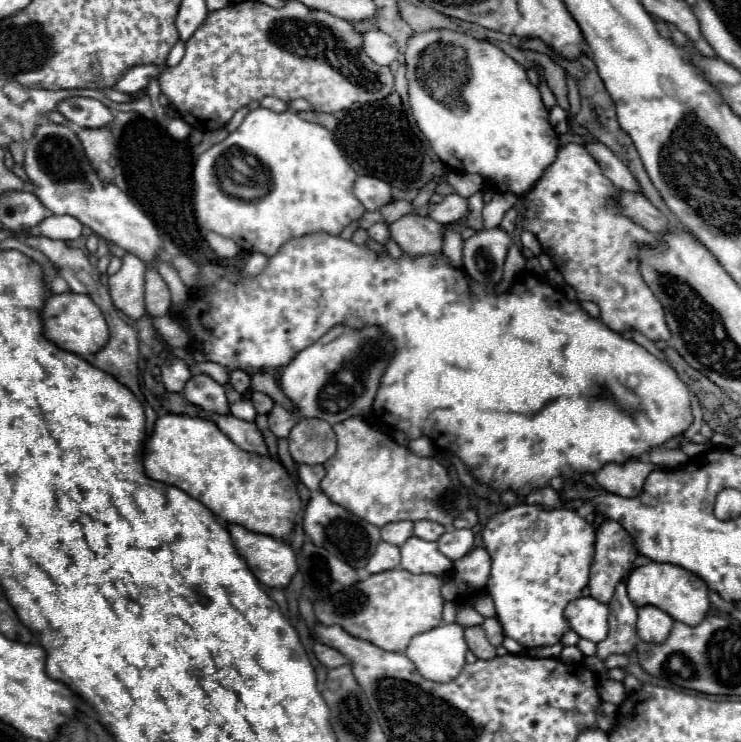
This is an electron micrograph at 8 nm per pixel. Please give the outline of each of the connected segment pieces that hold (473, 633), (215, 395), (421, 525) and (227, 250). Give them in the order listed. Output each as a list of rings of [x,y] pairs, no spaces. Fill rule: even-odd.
[[[473,626],[473,628],[467,628],[465,630],[465,640],[467,640],[467,646],[469,650],[481,658],[481,660],[491,660],[495,658],[495,648],[489,644],[489,640],[485,638],[485,632],[481,626]]]
[[[205,374],[193,376],[187,382],[183,394],[197,408],[203,408],[203,410],[217,414],[217,416],[229,414],[229,402],[225,396],[225,388]]]
[[[417,520],[415,522],[415,534],[423,540],[439,540],[447,532],[445,526],[433,520]]]
[[[207,232],[205,240],[209,242],[209,246],[215,250],[215,254],[219,258],[235,258],[237,252],[239,252],[239,246],[233,240],[229,240],[225,236],[219,236],[215,232]]]

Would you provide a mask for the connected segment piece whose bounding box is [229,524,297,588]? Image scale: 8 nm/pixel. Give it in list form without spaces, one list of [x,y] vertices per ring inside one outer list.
[[[229,526],[237,552],[247,560],[255,578],[271,588],[285,588],[297,572],[293,548],[267,534],[249,532],[243,526]]]

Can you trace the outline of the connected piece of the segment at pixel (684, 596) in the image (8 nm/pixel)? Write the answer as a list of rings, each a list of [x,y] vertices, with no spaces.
[[[651,560],[649,564],[635,568],[627,578],[627,592],[635,606],[653,604],[667,612],[673,620],[689,626],[697,626],[709,612],[709,588],[703,578],[675,564],[659,564]]]

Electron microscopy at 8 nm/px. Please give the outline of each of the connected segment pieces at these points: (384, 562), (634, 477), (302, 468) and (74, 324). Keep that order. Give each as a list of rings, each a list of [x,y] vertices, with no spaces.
[[[379,542],[373,558],[367,564],[367,574],[377,574],[377,572],[393,570],[393,568],[399,566],[399,562],[401,562],[399,548],[389,544],[389,542]]]
[[[629,460],[625,464],[607,464],[595,474],[595,480],[597,486],[609,494],[633,498],[641,492],[645,478],[655,468],[655,464],[647,464],[641,460]]]
[[[299,464],[297,466],[297,474],[299,474],[299,480],[309,488],[309,490],[317,490],[319,488],[319,482],[323,480],[325,476],[325,468],[315,464]]]
[[[69,292],[69,294],[49,296],[41,316],[45,326],[45,336],[67,352],[73,352],[79,356],[93,356],[109,342],[109,328],[103,314],[97,308],[97,304],[93,304],[93,300],[89,300],[89,296],[85,294]]]

